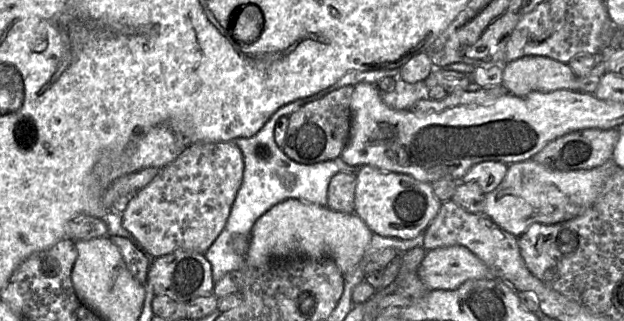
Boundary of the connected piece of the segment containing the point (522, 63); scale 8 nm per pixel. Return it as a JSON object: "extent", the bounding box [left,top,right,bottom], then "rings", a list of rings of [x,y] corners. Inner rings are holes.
{"extent":[502,56,579,96],"rings":[[[524,56],[502,64],[502,85],[509,93],[523,96],[531,91],[552,92],[558,89],[579,90],[579,78],[568,63],[547,56]]]}

